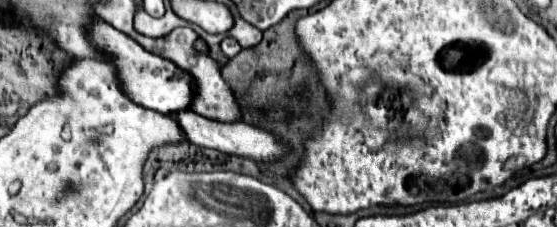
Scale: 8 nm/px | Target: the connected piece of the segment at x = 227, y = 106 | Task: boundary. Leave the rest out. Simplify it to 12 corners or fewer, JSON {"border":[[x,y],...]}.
{"border":[[179,65],[195,77],[195,113],[227,123],[239,105],[217,65]]}

